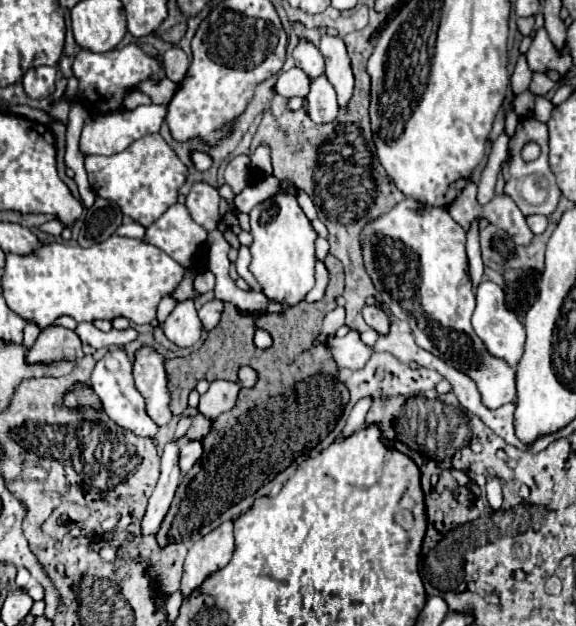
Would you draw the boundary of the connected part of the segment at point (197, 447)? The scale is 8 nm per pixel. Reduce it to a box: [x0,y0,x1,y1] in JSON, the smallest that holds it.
[181,441,203,471]

